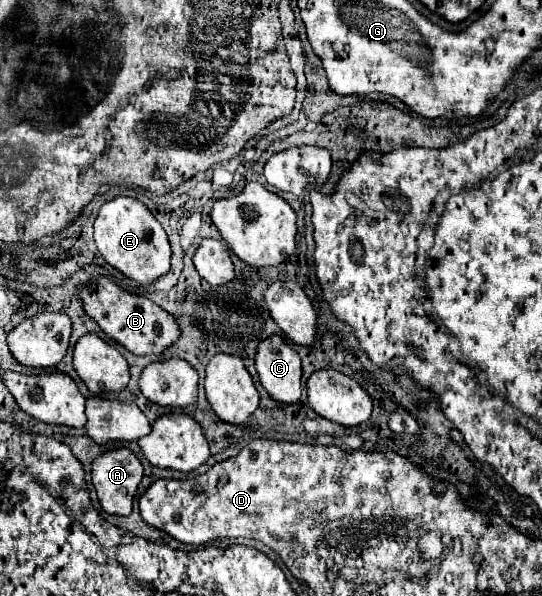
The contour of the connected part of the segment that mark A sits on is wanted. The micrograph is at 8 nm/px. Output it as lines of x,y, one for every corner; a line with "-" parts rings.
129,448
107,450
93,460
91,480
93,480
93,486
95,486
95,492
97,492
101,506
109,514
117,514
117,516
131,514
133,498
135,498
135,492
137,492
141,478
143,478
143,464
139,462
139,458

